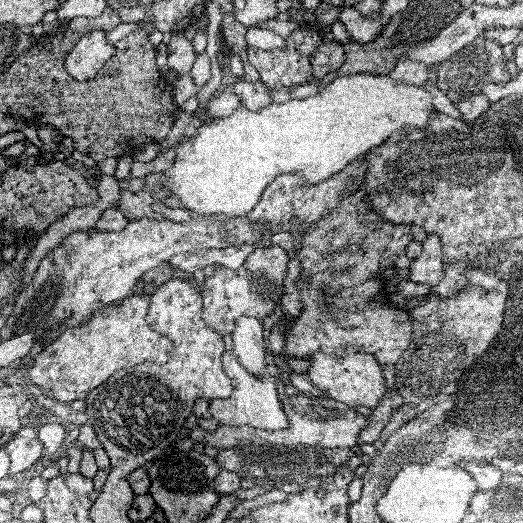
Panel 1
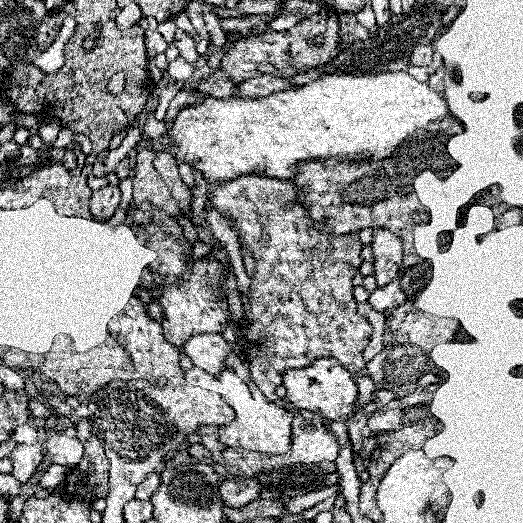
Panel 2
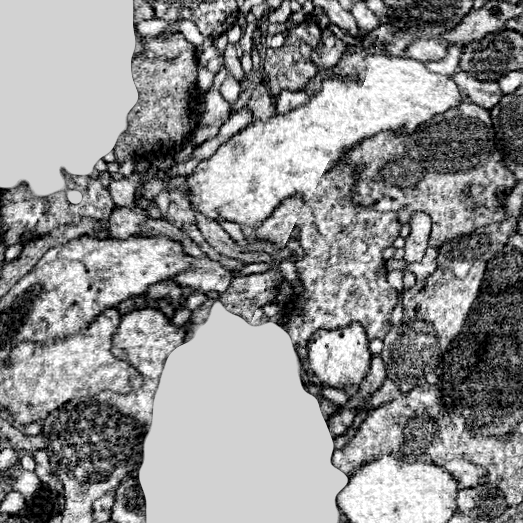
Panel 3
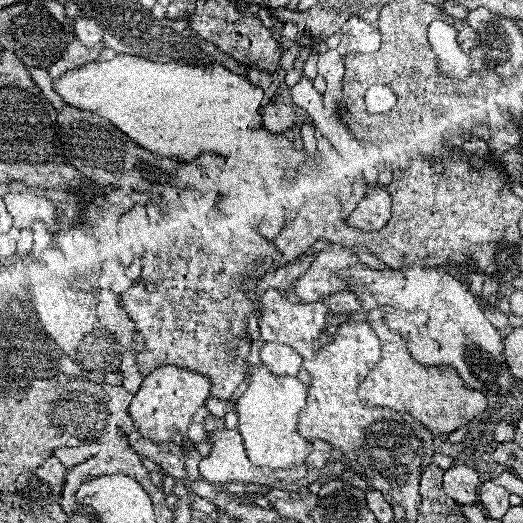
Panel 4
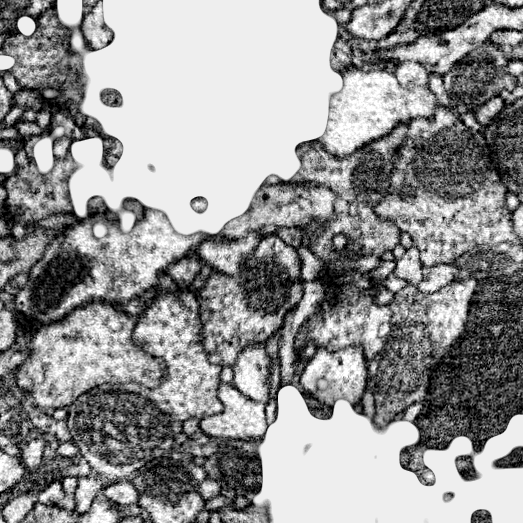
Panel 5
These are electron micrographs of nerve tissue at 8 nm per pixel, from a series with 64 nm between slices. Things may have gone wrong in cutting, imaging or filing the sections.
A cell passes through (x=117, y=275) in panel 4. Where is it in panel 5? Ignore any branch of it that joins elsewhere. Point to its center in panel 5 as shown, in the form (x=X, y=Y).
(x=434, y=278)

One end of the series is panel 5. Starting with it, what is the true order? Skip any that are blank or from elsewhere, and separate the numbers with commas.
5, 1, 3, 2, 4

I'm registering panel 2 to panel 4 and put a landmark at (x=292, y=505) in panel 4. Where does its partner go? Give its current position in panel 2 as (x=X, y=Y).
(x=248, y=491)

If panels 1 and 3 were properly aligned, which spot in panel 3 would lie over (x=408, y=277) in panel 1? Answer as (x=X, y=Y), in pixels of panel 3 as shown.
(x=401, y=258)

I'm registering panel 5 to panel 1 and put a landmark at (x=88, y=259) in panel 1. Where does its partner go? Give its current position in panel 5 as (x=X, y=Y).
(x=103, y=246)

